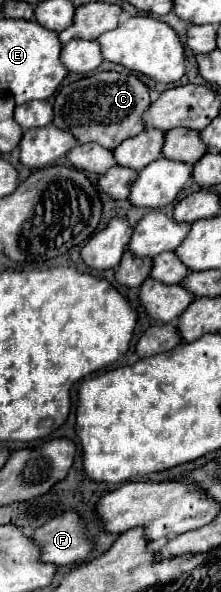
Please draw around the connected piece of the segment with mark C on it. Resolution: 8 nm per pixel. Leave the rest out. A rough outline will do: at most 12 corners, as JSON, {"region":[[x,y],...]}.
{"region":[[102,71],[64,85],[54,125],[116,149],[144,131],[148,87]]}

